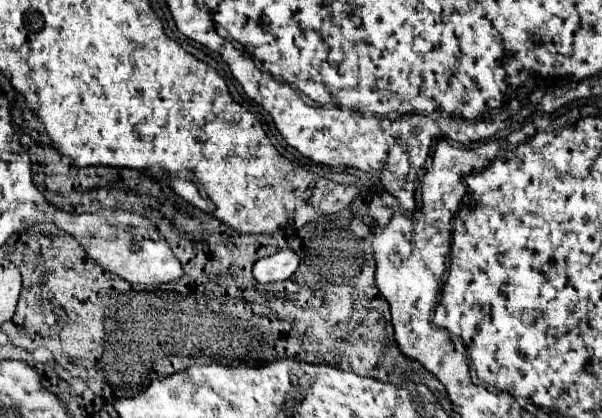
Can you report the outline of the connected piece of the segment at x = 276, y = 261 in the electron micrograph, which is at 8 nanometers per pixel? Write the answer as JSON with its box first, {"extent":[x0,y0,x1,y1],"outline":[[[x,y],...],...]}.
{"extent":[253,248,301,284],"outline":[[[285,248],[285,250],[275,252],[269,258],[255,262],[253,276],[255,276],[257,282],[263,282],[263,284],[283,282],[283,280],[289,280],[295,274],[299,264],[301,264],[301,258],[291,248]]]}

